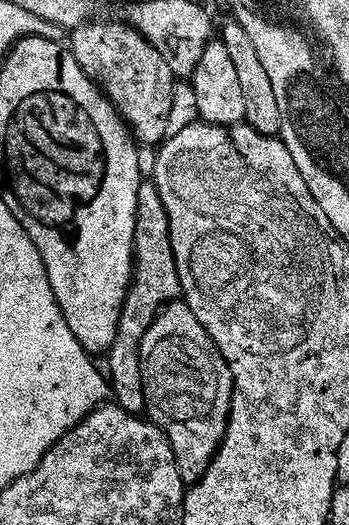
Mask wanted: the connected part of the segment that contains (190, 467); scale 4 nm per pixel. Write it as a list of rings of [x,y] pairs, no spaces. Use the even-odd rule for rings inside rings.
[[[182,300],[172,302],[157,316],[141,344],[139,359],[143,373],[143,391],[147,401],[146,417],[165,432],[173,448],[173,456],[177,460],[177,472],[181,472],[184,487],[190,488],[205,476],[227,431],[227,421],[231,415],[231,397],[235,391],[231,366],[213,344],[209,332],[205,332],[201,320],[193,316],[193,312]]]

